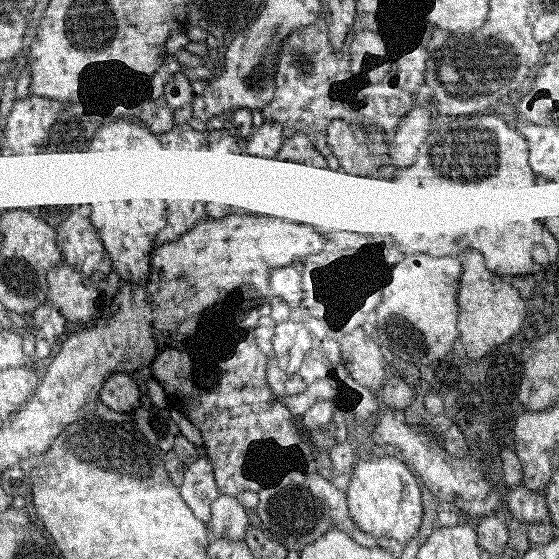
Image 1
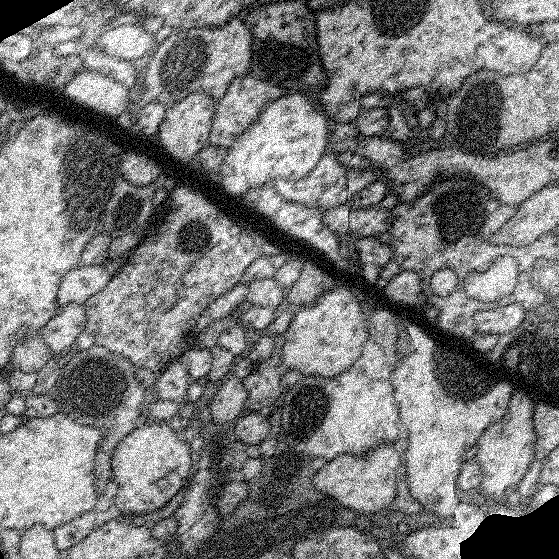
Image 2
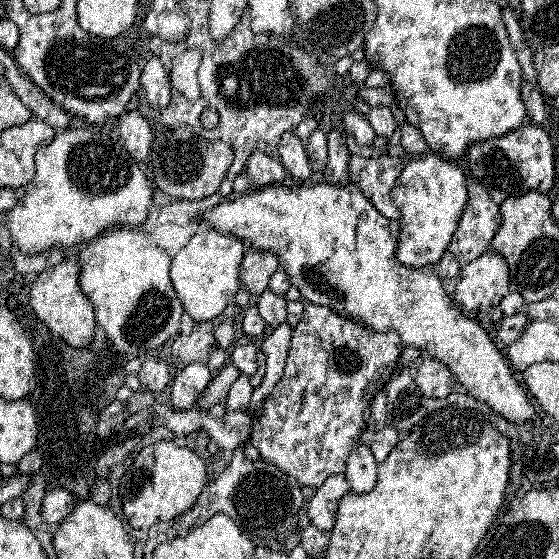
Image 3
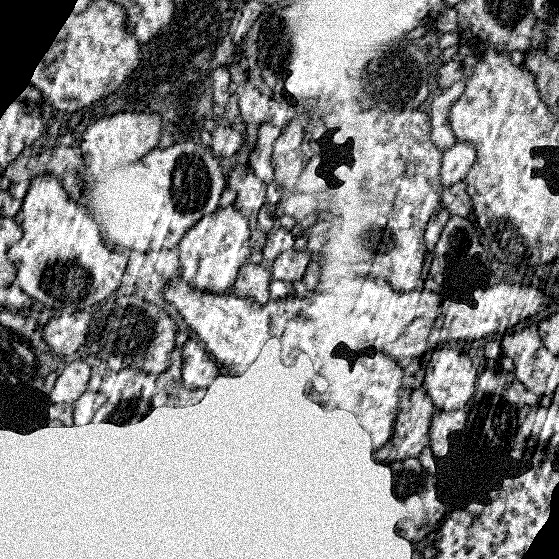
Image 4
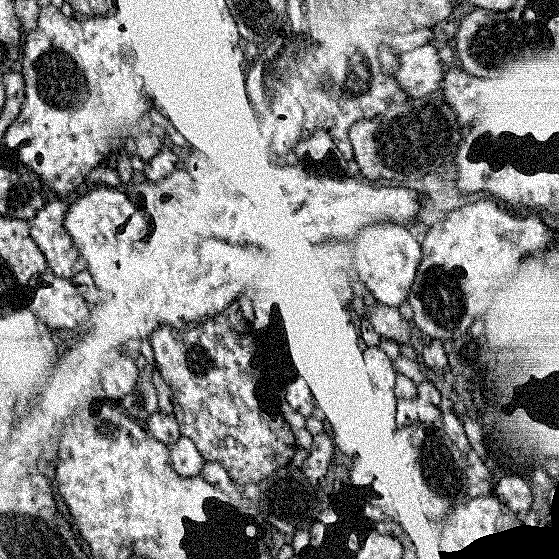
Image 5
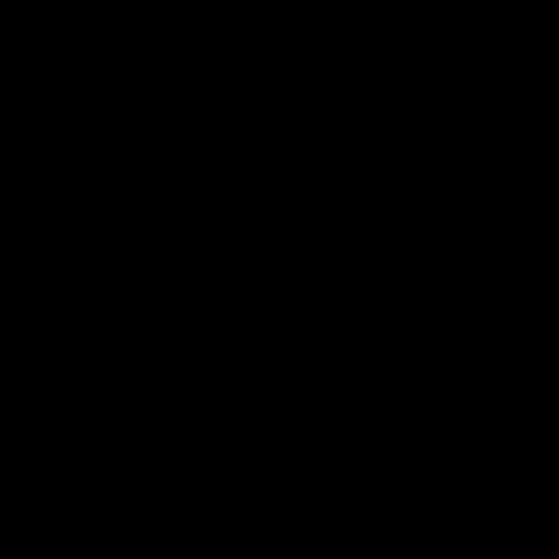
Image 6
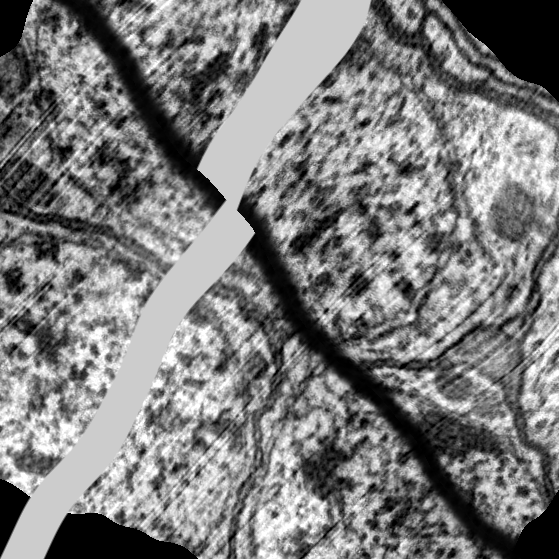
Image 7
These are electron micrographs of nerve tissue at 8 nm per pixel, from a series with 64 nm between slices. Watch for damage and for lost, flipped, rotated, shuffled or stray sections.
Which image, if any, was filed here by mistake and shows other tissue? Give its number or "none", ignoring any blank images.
7

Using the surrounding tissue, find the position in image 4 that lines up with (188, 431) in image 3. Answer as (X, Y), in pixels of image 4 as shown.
(291, 115)

